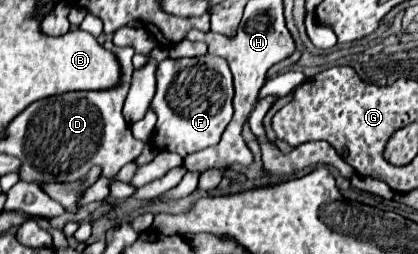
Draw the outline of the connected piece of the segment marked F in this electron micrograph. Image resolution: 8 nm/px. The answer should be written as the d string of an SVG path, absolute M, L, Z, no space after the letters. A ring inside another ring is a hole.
M218 55L166 59L158 63L156 97L152 99L152 109L158 115L154 145L174 151L180 157L216 145L232 119L232 97L232 73L228 63Z

